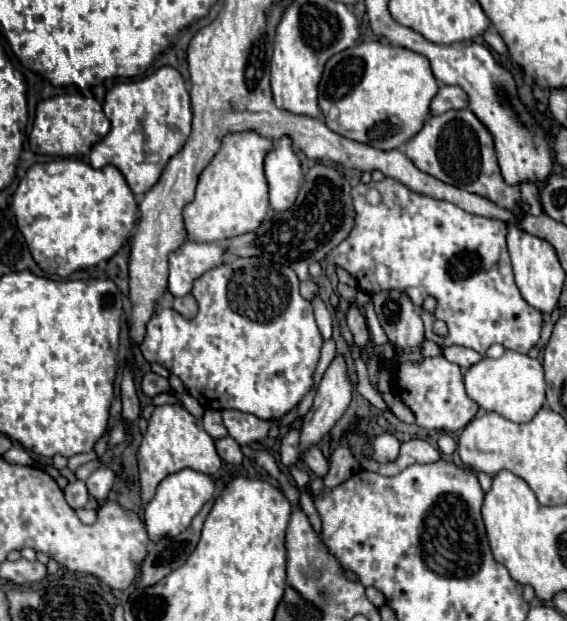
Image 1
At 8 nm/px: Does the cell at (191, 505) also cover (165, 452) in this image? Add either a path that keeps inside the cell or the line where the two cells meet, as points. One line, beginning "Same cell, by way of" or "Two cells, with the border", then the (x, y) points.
Two cells, with the border (144, 504), (149, 503), (153, 499), (157, 485), (165, 477), (177, 473), (177, 471), (189, 468), (215, 477)

